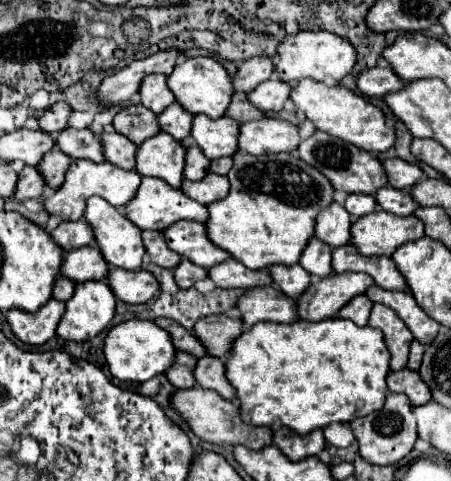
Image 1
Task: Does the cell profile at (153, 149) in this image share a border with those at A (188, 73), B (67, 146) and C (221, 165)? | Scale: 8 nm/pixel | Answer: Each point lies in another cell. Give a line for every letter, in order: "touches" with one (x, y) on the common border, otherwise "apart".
A: apart
B: apart
C: apart

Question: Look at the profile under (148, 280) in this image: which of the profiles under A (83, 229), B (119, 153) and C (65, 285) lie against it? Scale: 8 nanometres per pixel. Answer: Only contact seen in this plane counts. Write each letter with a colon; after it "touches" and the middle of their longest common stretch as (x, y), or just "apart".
A: apart
B: apart
C: apart

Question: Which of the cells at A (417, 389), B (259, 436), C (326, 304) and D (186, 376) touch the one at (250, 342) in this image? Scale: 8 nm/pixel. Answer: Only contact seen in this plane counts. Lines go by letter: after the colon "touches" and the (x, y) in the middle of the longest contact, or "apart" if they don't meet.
A: touches (386, 382)
B: touches (248, 423)
C: touches (317, 321)
D: apart

